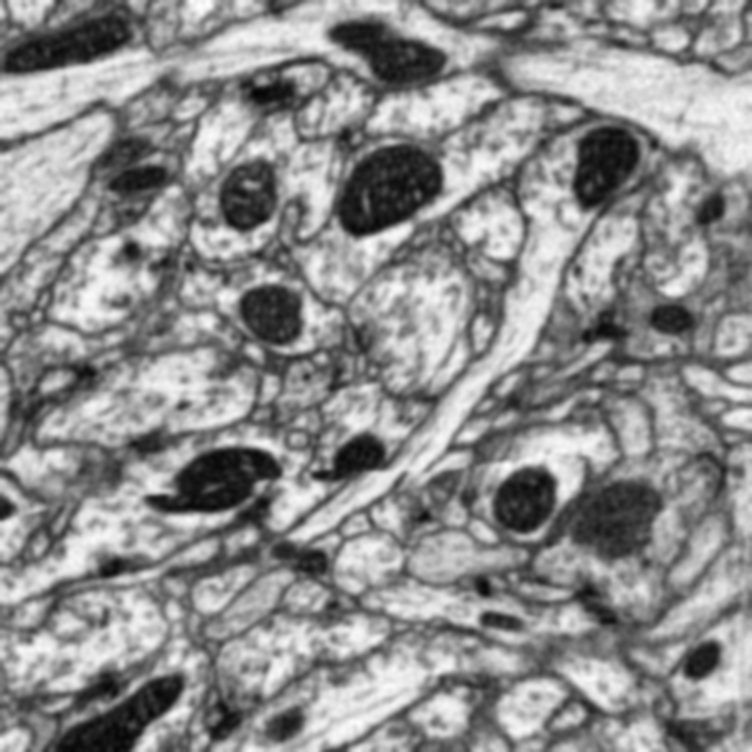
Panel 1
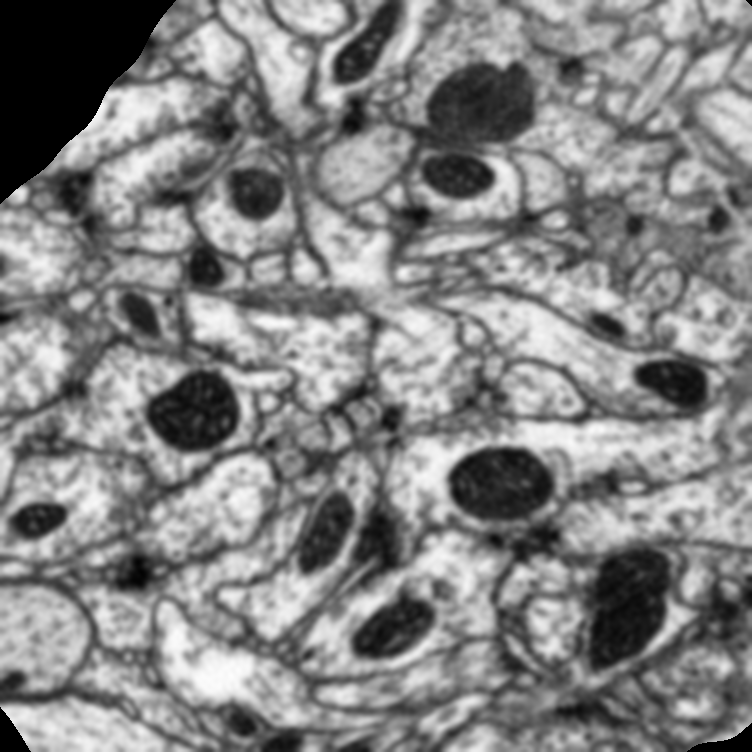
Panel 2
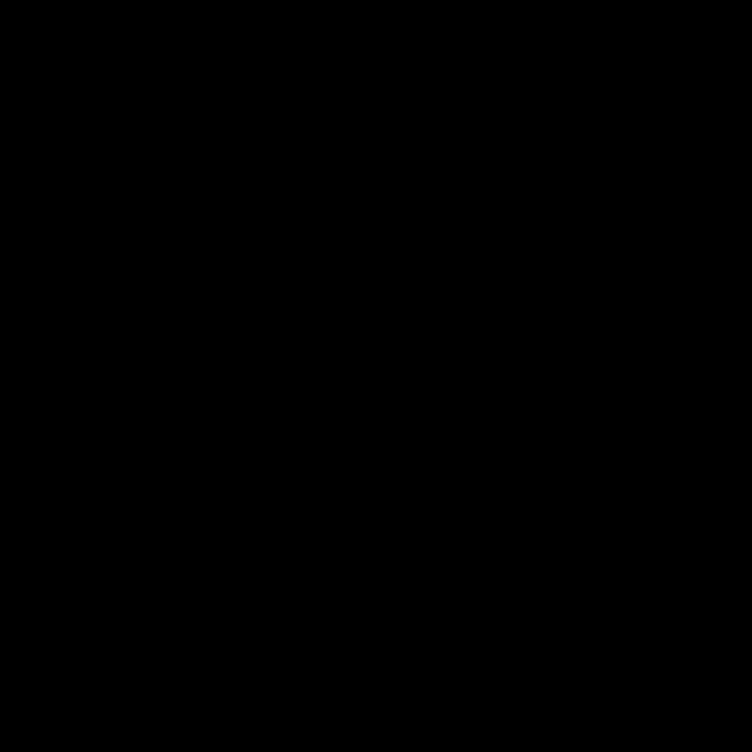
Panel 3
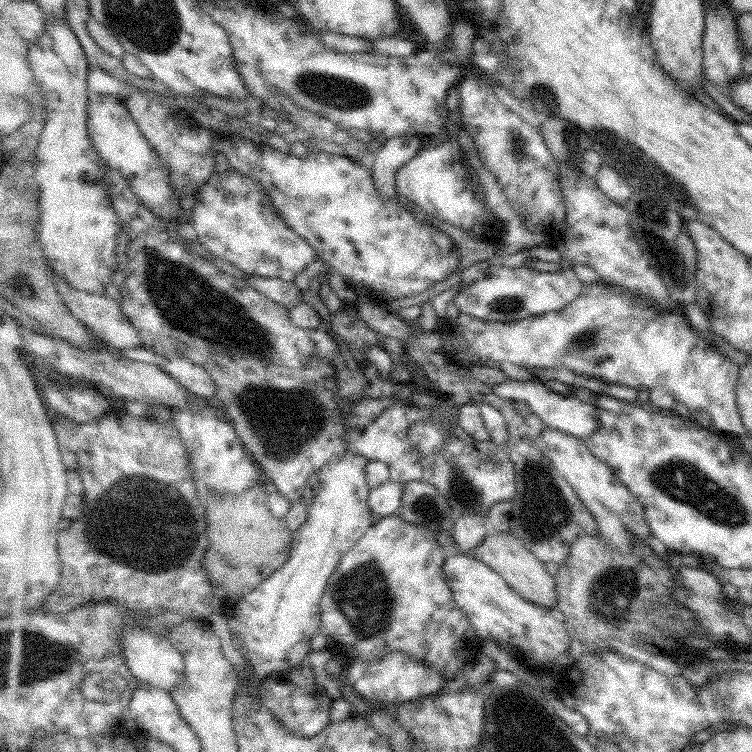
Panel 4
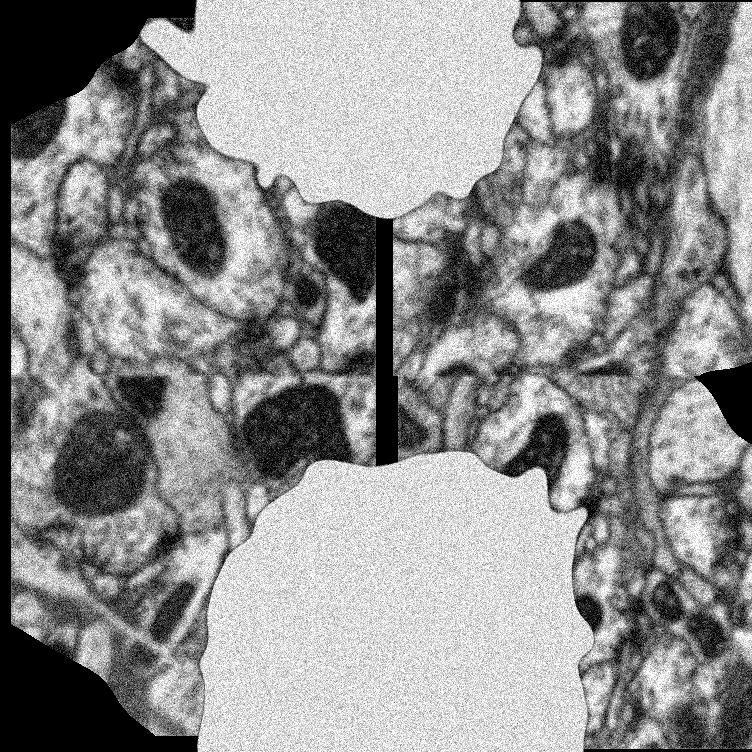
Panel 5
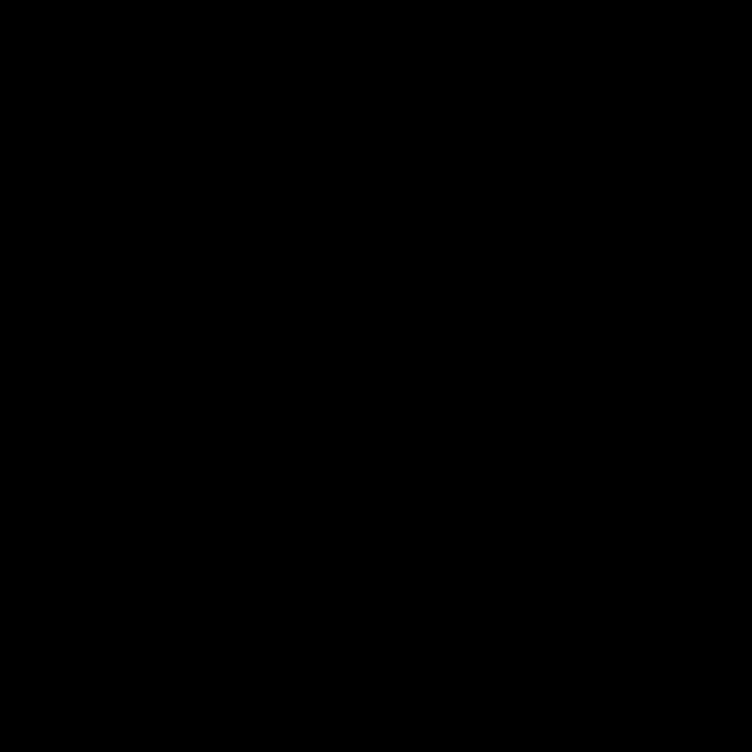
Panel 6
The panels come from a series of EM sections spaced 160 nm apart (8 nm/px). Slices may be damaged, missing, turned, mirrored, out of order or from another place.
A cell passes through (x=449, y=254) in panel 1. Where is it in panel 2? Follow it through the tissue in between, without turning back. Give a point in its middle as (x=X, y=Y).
(x=424, y=376)

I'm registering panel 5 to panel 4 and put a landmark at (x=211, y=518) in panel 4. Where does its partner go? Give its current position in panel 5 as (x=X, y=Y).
(x=159, y=425)

